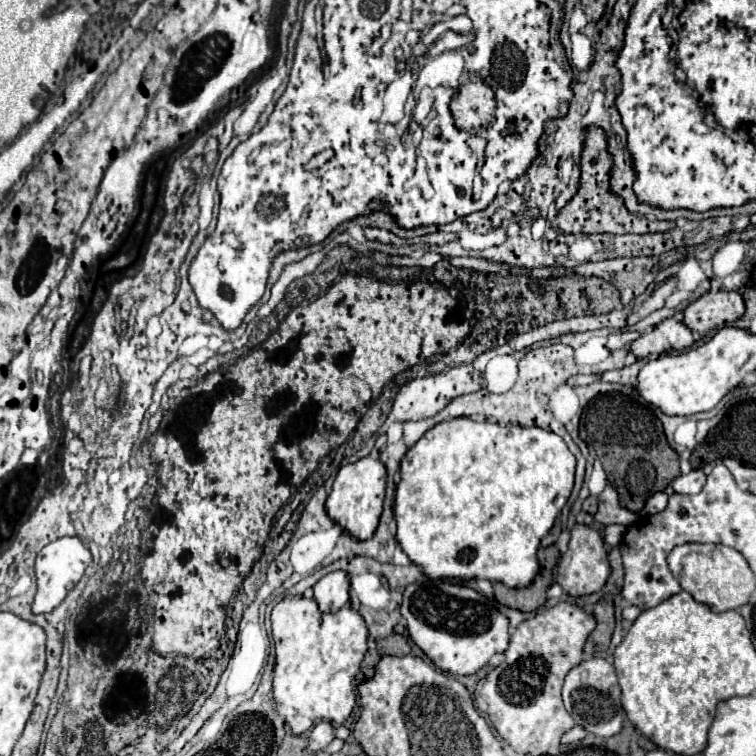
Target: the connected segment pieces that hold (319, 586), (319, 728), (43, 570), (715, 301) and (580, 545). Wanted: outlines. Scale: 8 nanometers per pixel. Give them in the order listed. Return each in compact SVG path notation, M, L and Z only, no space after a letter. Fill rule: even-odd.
M330 572L322 580L318 580L314 586L314 600L320 608L320 612L336 612L342 606L348 604L348 578L346 572Z
M318 722L310 730L310 736L308 736L310 750L314 750L314 752L324 750L332 740L334 740L334 726L330 722Z
M64 536L64 538L58 538L58 540L46 544L36 558L38 592L36 592L36 598L32 604L32 612L34 614L52 612L66 598L66 594L80 582L80 578L84 576L84 572L90 564L92 564L92 554L76 536Z
M706 292L690 302L684 310L684 324L706 336L710 330L722 328L726 322L736 322L744 314L744 298L738 292Z
M584 524L574 526L568 552L558 562L558 584L562 586L562 590L574 598L594 594L602 590L608 576L610 576L610 564L608 564L604 542L600 534L594 528L584 526Z

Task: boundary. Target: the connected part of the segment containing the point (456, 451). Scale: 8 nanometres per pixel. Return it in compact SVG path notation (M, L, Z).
M452 418L446 422L436 424L434 428L430 428L404 456L402 464L400 464L400 482L396 486L396 498L394 498L394 518L398 524L398 532L396 532L396 540L400 544L400 548L408 554L408 558L412 560L412 564L420 566L422 572L428 578L458 578L458 580L472 580L472 578L484 578L490 582L502 582L510 588L524 588L528 586L536 574L538 574L538 546L540 540L548 534L548 530L554 526L556 516L560 514L560 510L564 508L566 500L570 498L572 486L574 486L576 458L574 454L568 450L566 442L554 434L554 432L546 432L542 428L522 428L522 426L500 426L500 424L490 424L490 422L474 422L468 418Z

